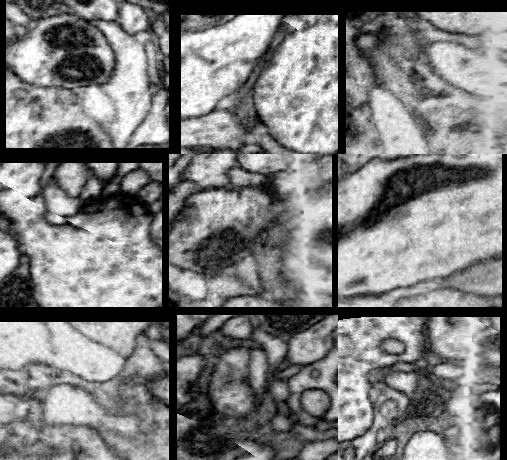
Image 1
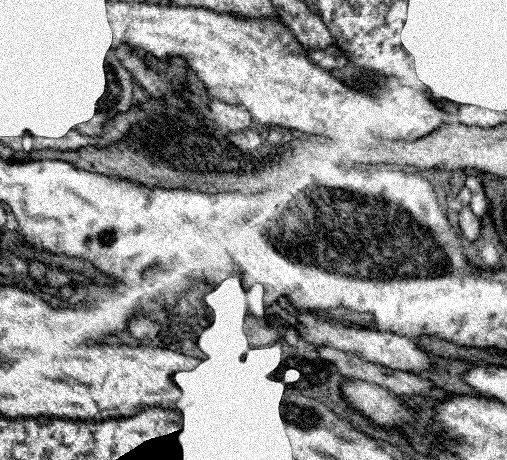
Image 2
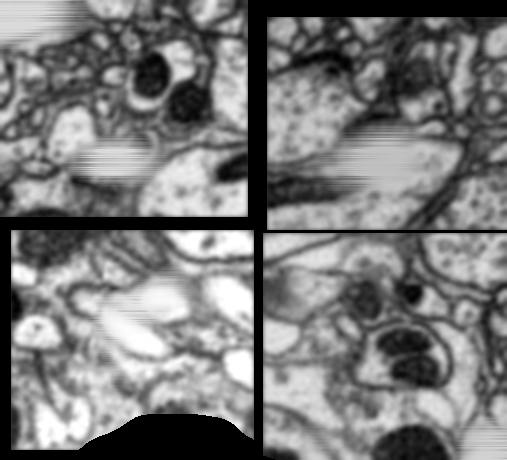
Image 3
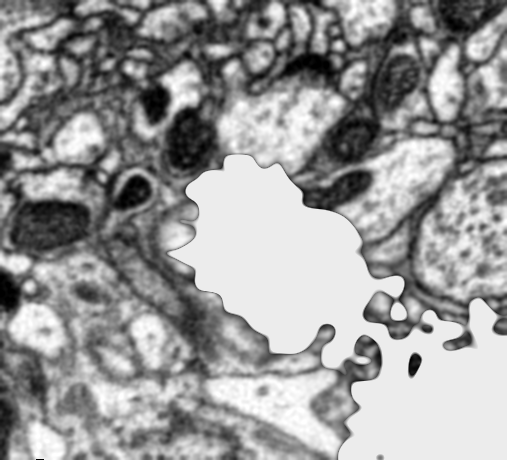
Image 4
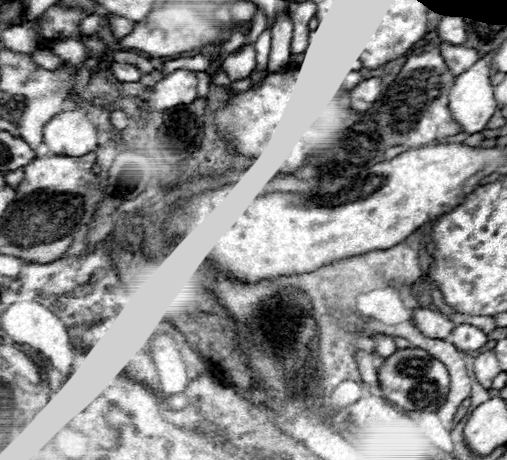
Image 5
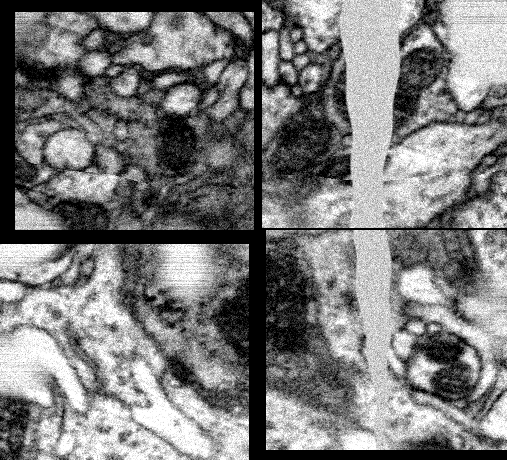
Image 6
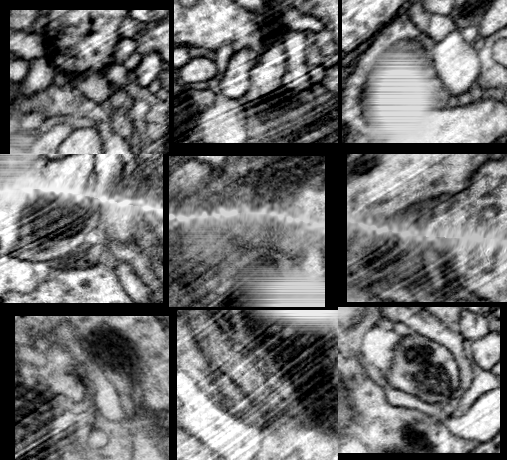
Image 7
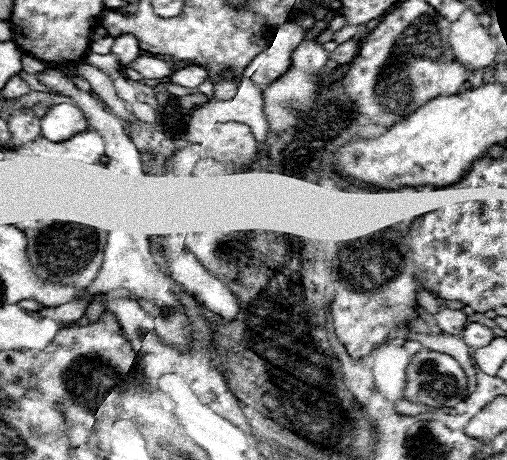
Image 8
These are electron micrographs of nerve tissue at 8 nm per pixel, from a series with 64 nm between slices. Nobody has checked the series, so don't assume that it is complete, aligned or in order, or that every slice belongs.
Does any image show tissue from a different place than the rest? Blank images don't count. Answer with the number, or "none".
2

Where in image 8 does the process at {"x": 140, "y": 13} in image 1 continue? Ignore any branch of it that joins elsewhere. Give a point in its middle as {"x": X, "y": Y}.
{"x": 479, "y": 335}

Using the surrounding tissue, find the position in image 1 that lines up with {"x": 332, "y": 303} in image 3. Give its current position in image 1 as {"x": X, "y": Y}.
{"x": 155, "y": 334}

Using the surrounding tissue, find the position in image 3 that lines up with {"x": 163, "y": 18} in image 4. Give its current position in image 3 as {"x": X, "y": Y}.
{"x": 156, "y": 1}

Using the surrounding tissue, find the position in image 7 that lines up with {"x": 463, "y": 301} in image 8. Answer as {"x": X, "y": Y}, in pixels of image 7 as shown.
{"x": 482, "y": 293}

